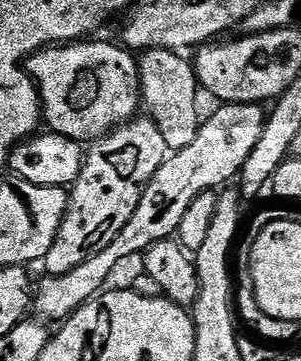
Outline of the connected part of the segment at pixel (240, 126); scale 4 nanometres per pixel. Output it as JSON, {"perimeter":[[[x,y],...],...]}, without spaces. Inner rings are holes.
{"perimeter":[[[219,104],[219,109],[211,117],[207,116],[198,128],[196,139],[188,143],[188,147],[173,150],[166,162],[152,175],[146,189],[140,195],[140,203],[136,203],[136,211],[132,211],[132,219],[124,223],[124,231],[104,247],[92,259],[80,263],[80,267],[72,267],[68,275],[52,277],[43,276],[43,281],[36,285],[32,297],[32,309],[43,322],[61,323],[71,317],[81,305],[93,301],[99,293],[107,288],[106,280],[118,269],[118,261],[126,261],[129,257],[145,254],[156,243],[173,238],[180,227],[180,219],[188,212],[192,199],[201,193],[218,191],[241,174],[248,155],[252,155],[252,147],[256,147],[260,135],[266,126],[267,110],[261,104]]]}

